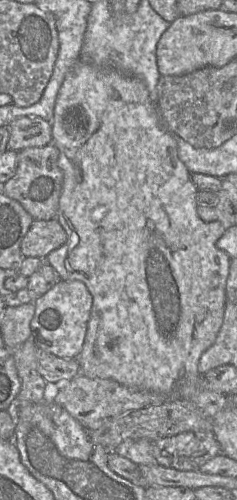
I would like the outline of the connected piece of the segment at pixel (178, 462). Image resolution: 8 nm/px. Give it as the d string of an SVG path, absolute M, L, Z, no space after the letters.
M189 431L154 441L152 453L158 465L181 471L198 471L208 460L221 454L221 448L213 432Z

